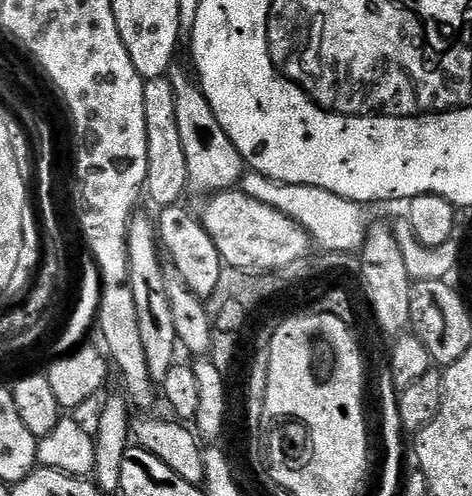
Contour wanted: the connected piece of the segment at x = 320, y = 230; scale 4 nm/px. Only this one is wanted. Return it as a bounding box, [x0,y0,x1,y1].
[240,172,368,254]

